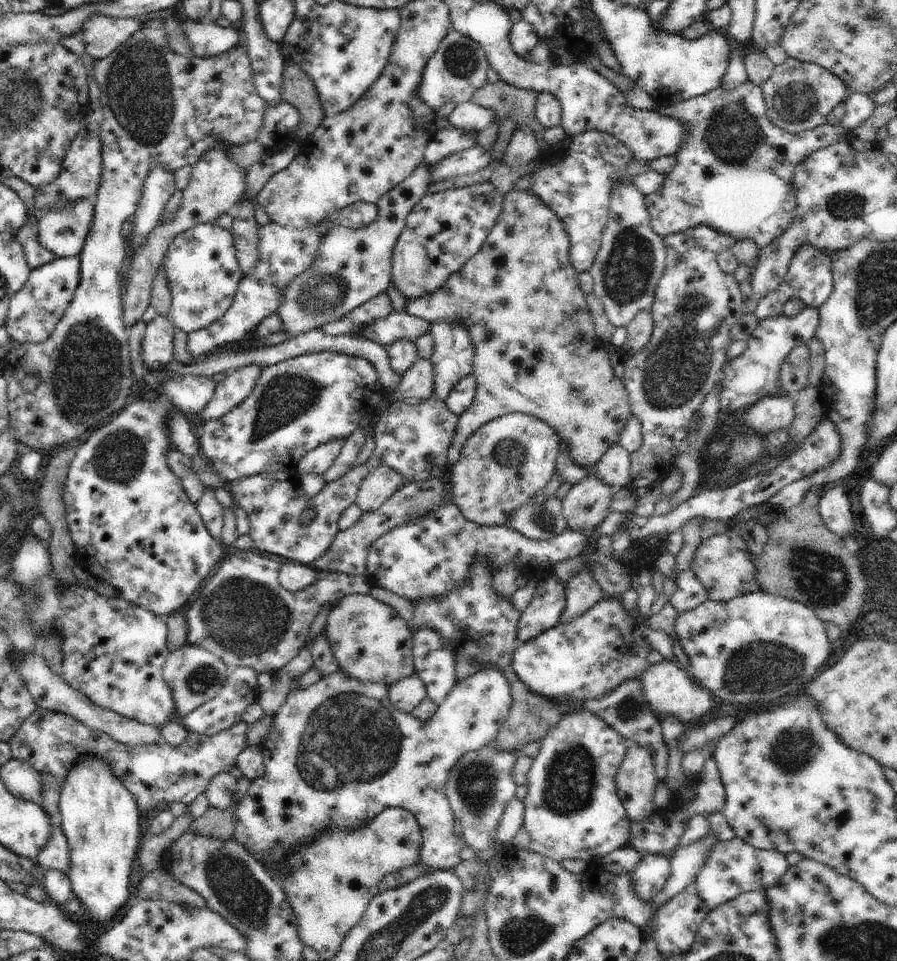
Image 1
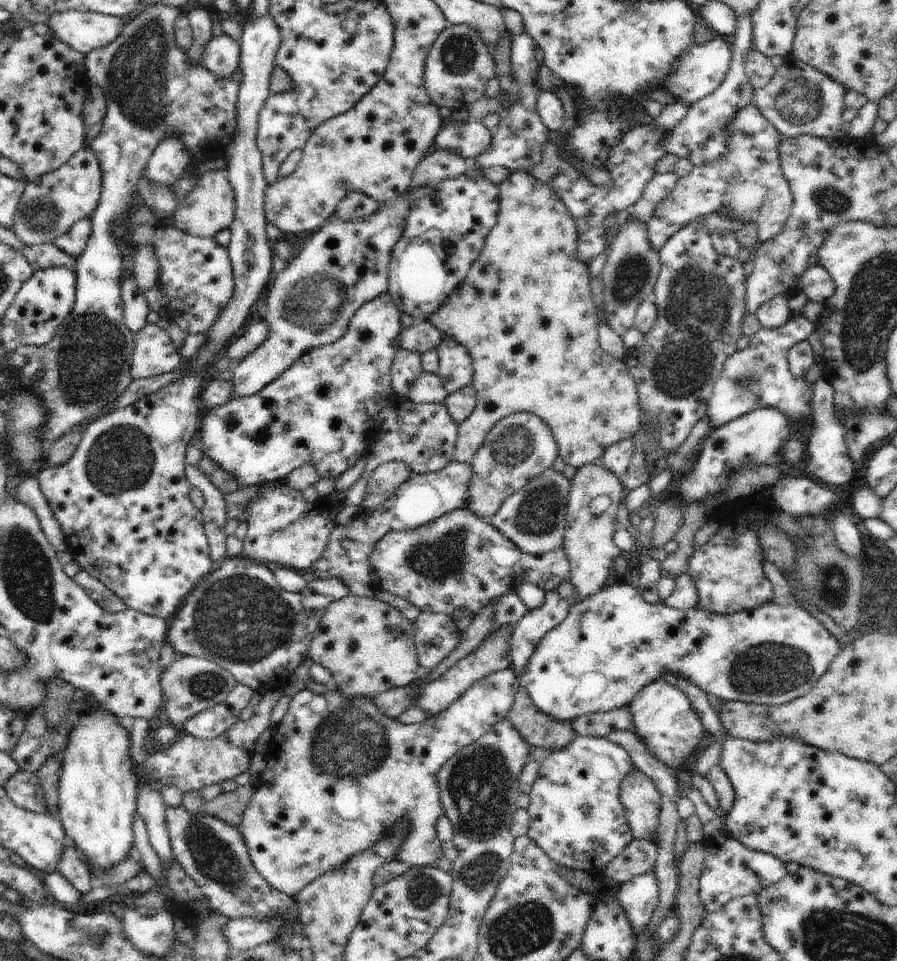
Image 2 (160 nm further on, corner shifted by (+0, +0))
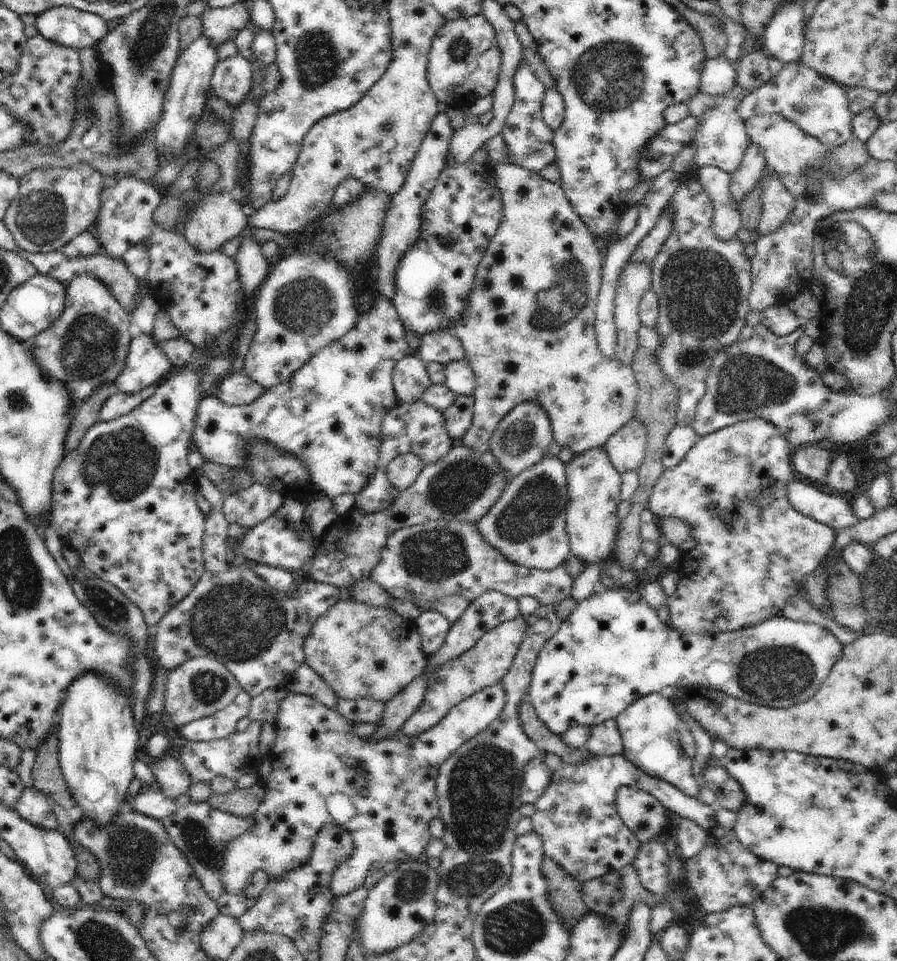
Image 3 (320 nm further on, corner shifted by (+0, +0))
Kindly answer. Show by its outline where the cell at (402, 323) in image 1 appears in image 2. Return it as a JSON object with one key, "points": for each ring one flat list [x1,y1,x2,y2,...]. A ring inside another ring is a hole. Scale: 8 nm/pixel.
{"points":[[429,320,416,321,414,325,400,333,400,348,420,353,422,356,429,350,437,350,444,337,445,334]]}

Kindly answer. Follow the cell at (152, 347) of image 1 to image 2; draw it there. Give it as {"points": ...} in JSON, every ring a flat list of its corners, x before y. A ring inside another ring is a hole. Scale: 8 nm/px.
{"points":[[146,323,134,336,135,349,131,358,133,380,171,373,184,364,168,333,157,324]]}

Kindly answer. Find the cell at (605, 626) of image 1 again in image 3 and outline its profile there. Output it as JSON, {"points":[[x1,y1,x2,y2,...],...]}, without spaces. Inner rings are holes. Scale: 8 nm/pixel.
{"points":[[622,586,598,589,579,602,561,622,556,634,538,653,531,672,529,697,537,717,557,735,573,726,595,727,615,719,643,696,659,693,664,686,700,685,765,707,790,708,812,698,840,658,843,645,831,631,816,623,773,616,755,627,725,633,689,635,660,622,644,597]]}

